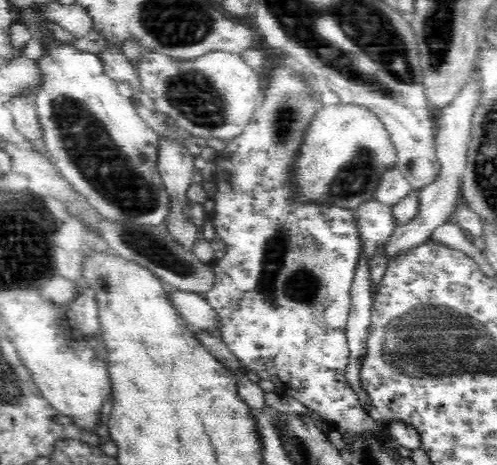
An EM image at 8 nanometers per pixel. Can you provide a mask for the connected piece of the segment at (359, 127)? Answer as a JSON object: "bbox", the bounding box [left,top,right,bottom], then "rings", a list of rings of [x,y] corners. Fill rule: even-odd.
{"bbox":[295,104,398,210],"rings":[[[340,104],[323,106],[306,128],[302,140],[303,152],[298,152],[299,168],[295,169],[295,184],[299,184],[299,200],[315,200],[315,204],[339,204],[341,208],[356,210],[363,202],[373,199],[383,175],[398,164],[397,151],[390,134],[378,116],[365,106]]]}

